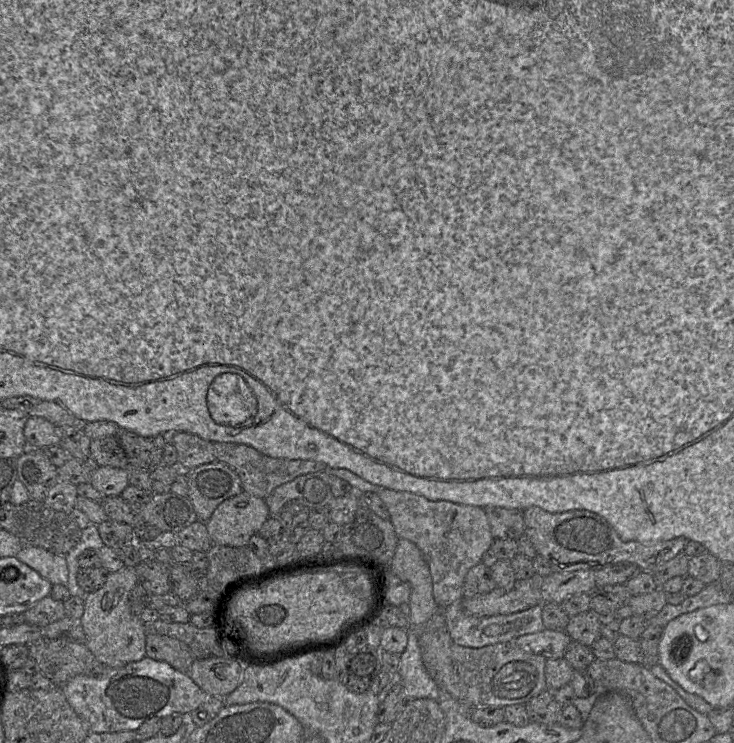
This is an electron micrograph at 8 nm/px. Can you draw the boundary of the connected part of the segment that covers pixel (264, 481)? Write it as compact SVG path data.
M215 442L213 443L213 446L215 448L216 460L227 464L238 474L243 491L263 499L276 487L287 483L300 475L322 472L327 468L325 464L314 460L270 457L245 444Z

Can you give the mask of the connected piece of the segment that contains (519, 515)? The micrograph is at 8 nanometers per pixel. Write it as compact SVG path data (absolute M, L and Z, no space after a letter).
M503 507L484 508L488 517L491 533L495 539L516 540L525 534L523 511Z

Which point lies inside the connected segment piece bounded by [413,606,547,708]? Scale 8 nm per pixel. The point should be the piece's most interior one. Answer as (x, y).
(498, 675)

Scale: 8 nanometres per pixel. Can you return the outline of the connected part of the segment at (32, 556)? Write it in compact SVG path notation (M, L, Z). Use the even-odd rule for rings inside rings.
M23 546L15 556L52 585L65 585L68 569L65 555L54 554L40 547Z

